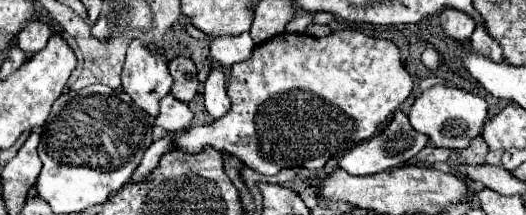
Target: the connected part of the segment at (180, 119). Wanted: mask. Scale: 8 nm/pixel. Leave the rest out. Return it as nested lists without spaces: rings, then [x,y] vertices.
[[[166,95],[160,99],[160,113],[156,117],[156,125],[164,127],[168,133],[178,133],[184,131],[192,121],[192,111],[188,105],[180,103],[172,95]]]

